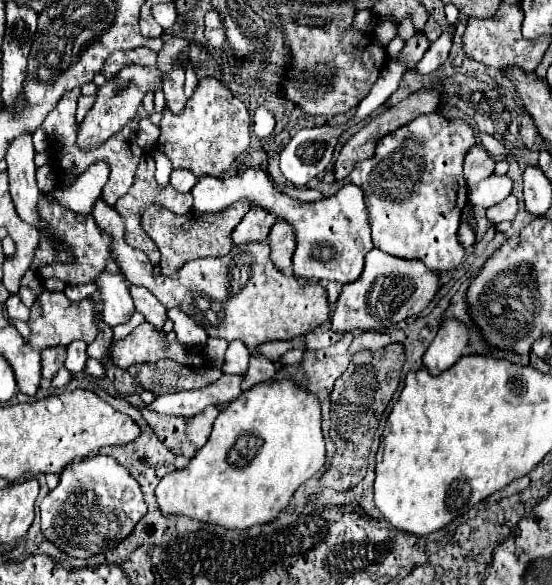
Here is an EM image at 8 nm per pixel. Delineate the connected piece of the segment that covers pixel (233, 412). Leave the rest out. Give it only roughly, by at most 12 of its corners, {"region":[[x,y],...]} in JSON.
{"region":[[293,380],[227,404],[155,494],[165,516],[271,522],[325,466]]}

